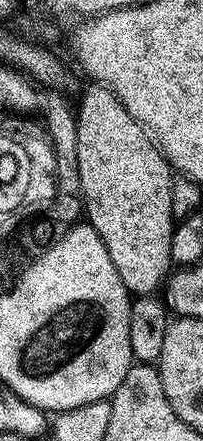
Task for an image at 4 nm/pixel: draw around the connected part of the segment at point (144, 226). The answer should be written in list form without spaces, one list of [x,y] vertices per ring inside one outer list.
[[[91,83],[89,87],[82,96],[82,105],[76,108],[76,158],[80,170],[84,216],[94,227],[96,234],[100,234],[108,250],[108,258],[112,258],[112,266],[116,266],[116,274],[120,274],[120,282],[124,282],[126,289],[135,297],[148,296],[157,293],[162,279],[164,284],[172,272],[170,251],[176,223],[172,214],[170,189],[172,169],[146,129],[135,122],[128,110],[124,110],[116,94],[112,94],[101,84]]]

